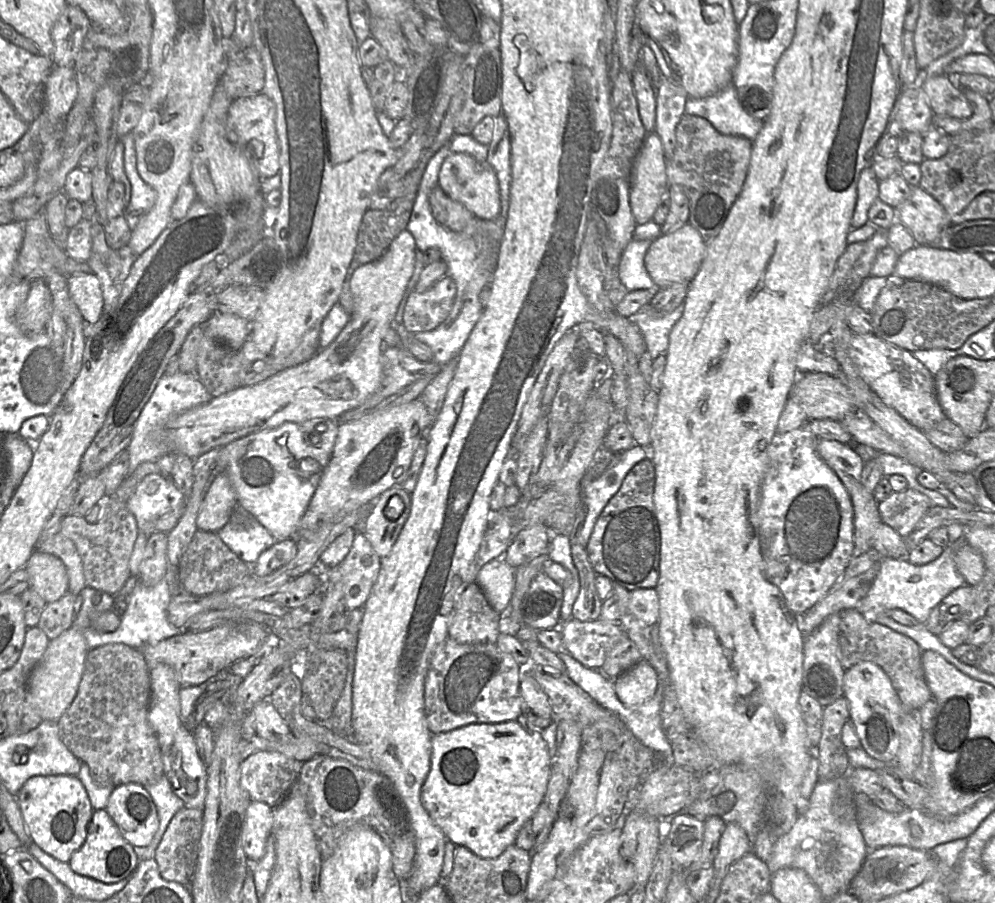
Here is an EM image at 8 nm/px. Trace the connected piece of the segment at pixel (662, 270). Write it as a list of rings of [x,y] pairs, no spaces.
[[[691,225],[669,234],[661,234],[651,243],[644,258],[645,268],[656,288],[665,288],[674,283],[690,284],[697,274],[706,253],[706,244],[701,235]]]

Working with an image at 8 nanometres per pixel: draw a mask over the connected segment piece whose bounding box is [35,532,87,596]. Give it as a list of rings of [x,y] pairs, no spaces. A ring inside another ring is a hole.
[[[58,532],[46,541],[38,543],[35,551],[53,554],[60,558],[67,570],[68,592],[80,595],[87,585],[80,555],[71,539]]]

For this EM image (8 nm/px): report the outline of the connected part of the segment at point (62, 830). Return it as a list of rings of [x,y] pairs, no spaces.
[[[64,774],[32,776],[20,788],[17,802],[30,841],[52,857],[68,862],[85,841],[94,810],[78,777]]]

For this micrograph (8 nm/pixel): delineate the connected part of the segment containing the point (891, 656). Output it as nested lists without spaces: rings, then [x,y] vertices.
[[[870,620],[863,630],[849,633],[840,631],[838,636],[837,656],[843,669],[847,670],[863,661],[878,665],[889,677],[903,708],[910,711],[919,711],[932,695],[925,679],[922,652],[913,639]]]

